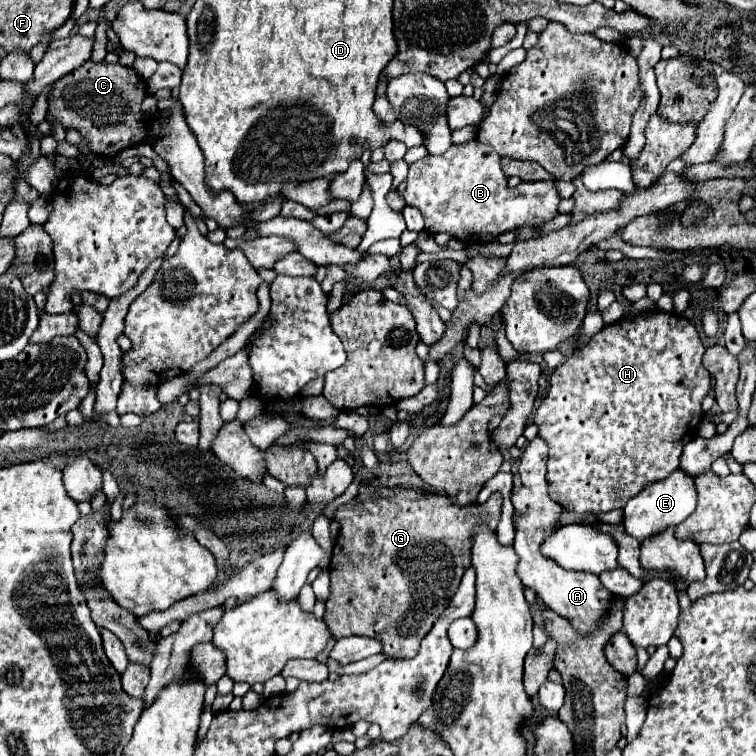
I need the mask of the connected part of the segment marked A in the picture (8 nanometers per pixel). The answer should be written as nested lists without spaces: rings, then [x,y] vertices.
[[[541,438],[531,440],[525,446],[523,456],[519,460],[519,474],[521,474],[523,486],[517,494],[511,496],[515,514],[517,514],[515,540],[513,540],[515,554],[519,556],[517,574],[519,574],[519,580],[527,588],[531,588],[545,602],[547,608],[569,618],[577,626],[577,630],[591,632],[591,630],[595,630],[595,626],[599,624],[603,614],[607,612],[613,594],[605,590],[605,586],[599,582],[599,578],[595,574],[565,570],[557,562],[553,562],[553,558],[545,558],[541,554],[541,544],[555,528],[559,528],[559,520],[563,514],[563,508],[549,498],[547,480],[545,480],[545,474],[547,474],[545,462],[547,462],[547,444]]]

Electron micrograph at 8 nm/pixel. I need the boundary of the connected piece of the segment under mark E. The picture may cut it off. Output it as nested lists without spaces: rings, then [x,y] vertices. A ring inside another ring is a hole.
[[[679,468],[679,470],[673,470],[673,474],[669,474],[667,478],[653,482],[651,486],[645,486],[635,498],[631,498],[627,502],[627,506],[623,508],[623,512],[625,512],[623,526],[625,526],[627,534],[631,534],[639,542],[643,542],[651,534],[657,534],[657,532],[669,528],[669,526],[677,526],[691,512],[695,512],[695,508],[697,508],[695,480],[693,480],[691,474],[685,474]]]

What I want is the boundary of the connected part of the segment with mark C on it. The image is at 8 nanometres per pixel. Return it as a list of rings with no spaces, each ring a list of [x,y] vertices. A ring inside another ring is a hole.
[[[87,60],[83,66],[55,82],[49,94],[47,120],[59,120],[65,128],[79,130],[95,154],[113,158],[119,150],[147,140],[149,128],[141,116],[145,94],[147,84],[133,68],[107,62],[93,64]]]

